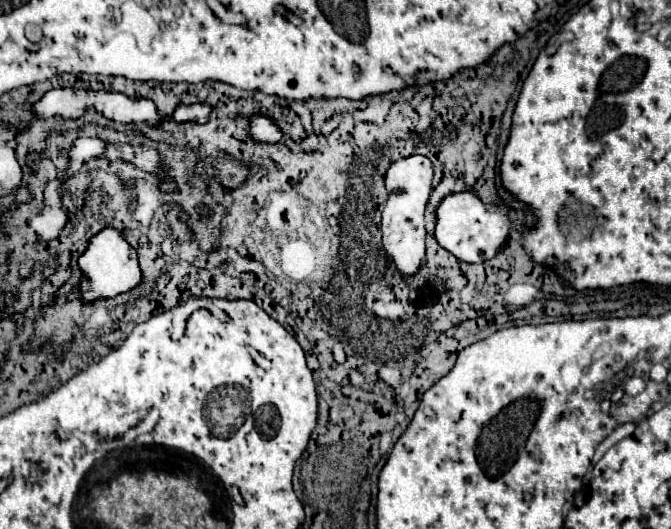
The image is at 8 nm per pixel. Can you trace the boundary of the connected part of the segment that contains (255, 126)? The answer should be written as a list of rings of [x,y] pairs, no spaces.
[[[258,114],[252,118],[252,124],[250,124],[250,136],[256,140],[256,142],[278,142],[282,138],[282,132],[280,128],[264,114]]]

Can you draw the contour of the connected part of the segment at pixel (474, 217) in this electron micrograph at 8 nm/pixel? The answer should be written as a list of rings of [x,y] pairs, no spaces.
[[[456,192],[442,200],[438,208],[438,224],[434,236],[438,244],[462,262],[486,262],[496,256],[498,248],[510,238],[510,218],[502,212],[488,210],[474,192]]]

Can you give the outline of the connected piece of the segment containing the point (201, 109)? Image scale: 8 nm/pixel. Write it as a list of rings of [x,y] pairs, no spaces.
[[[200,102],[200,104],[190,104],[190,106],[178,106],[174,112],[174,120],[204,124],[208,120],[208,114],[210,114],[210,106]]]

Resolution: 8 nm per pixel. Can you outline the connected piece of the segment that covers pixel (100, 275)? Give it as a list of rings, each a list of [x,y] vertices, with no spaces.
[[[104,230],[98,236],[94,236],[88,244],[88,250],[82,254],[78,264],[84,272],[80,290],[82,290],[82,298],[86,302],[92,302],[92,300],[98,300],[98,298],[112,298],[120,292],[132,290],[134,286],[138,286],[142,282],[136,252],[122,238],[122,234],[118,234],[116,230]]]

